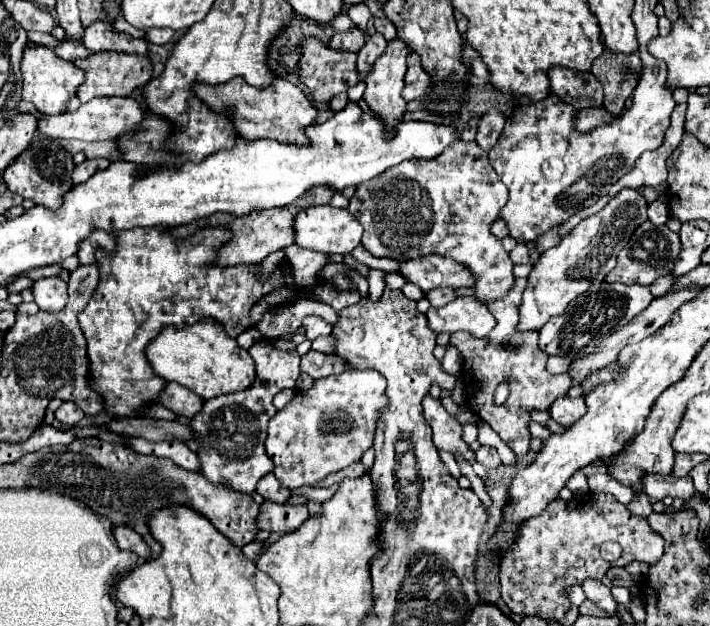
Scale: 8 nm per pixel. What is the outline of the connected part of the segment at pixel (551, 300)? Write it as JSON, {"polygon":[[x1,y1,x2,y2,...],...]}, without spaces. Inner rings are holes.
{"polygon":[[623,189,597,215,583,219,569,237,547,249,529,273,529,283,523,293,519,329,541,329,551,317,565,313,567,305,593,283,601,283,615,267,617,253,625,247,633,231,647,219,647,201,637,189]]}

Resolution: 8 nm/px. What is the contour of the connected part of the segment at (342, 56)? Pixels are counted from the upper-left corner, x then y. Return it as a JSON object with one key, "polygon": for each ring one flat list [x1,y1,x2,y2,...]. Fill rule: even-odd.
{"polygon":[[303,37,301,39,301,59,299,59,299,77,309,87,315,103,329,103,335,95,347,91,349,87,359,83,357,73,357,53,335,51,319,37]]}

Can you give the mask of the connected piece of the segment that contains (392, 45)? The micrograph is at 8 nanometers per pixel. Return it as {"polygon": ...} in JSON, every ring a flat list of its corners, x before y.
{"polygon":[[395,37,393,41,387,43,387,51,373,63,373,69,371,69,369,75,365,77,367,89,365,89,363,99,365,99,365,103,371,107,371,111,377,113,379,119,381,119,389,129,395,127,395,125,401,121,401,117,403,117,403,113,405,113,405,107,407,107,407,103,405,103,403,97,401,97,401,89,403,89,403,77,405,77,405,69,407,69,407,55,409,55,409,51,411,51,411,49,409,49,399,37]]}

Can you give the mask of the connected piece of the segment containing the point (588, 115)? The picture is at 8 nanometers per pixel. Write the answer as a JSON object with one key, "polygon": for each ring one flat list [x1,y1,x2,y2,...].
{"polygon":[[601,107,601,109,579,109,577,111,577,131,579,133,595,129,597,125,603,125,603,123,613,123,613,121,617,121,617,117,613,117,613,113,609,113,605,107]]}

